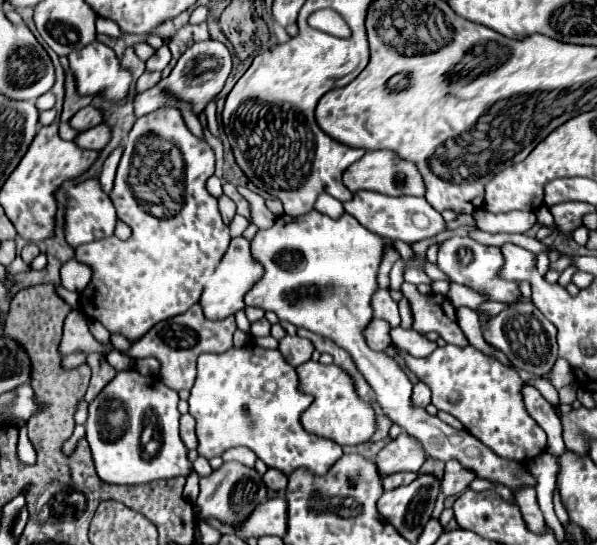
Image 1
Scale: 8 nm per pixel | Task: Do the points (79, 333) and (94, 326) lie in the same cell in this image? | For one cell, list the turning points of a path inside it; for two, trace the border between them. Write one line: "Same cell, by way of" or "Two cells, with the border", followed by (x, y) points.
Two cells, with the border (87, 320), (89, 329), (93, 336), (97, 339), (97, 341), (100, 341), (105, 345), (108, 345), (108, 343), (111, 342)

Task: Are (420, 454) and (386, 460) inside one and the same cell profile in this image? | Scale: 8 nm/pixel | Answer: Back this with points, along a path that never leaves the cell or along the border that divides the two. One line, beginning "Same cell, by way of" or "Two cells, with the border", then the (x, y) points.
Same cell, by way of (403, 463)

